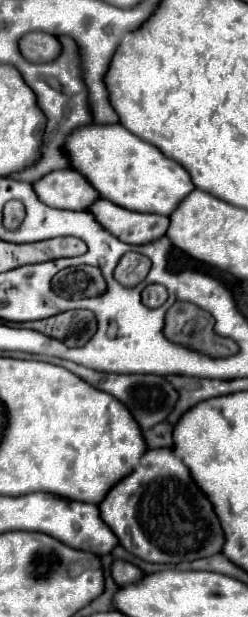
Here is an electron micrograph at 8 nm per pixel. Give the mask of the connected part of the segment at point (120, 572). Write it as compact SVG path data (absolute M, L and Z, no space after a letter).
M113 560L113 564L111 564L111 576L113 576L113 580L115 580L119 586L123 586L123 584L137 582L137 580L143 576L143 572L141 572L137 566L133 566L131 562Z

